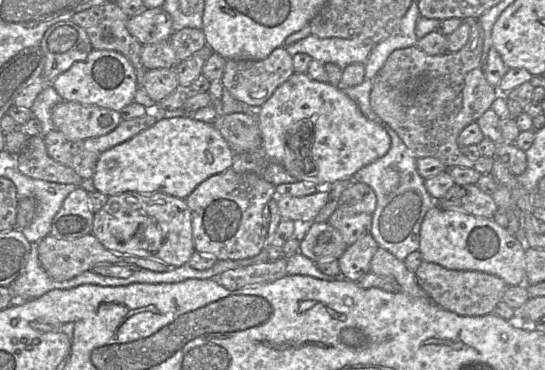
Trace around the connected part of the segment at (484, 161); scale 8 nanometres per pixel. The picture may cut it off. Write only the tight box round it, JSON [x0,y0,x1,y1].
[370,19,500,175]

